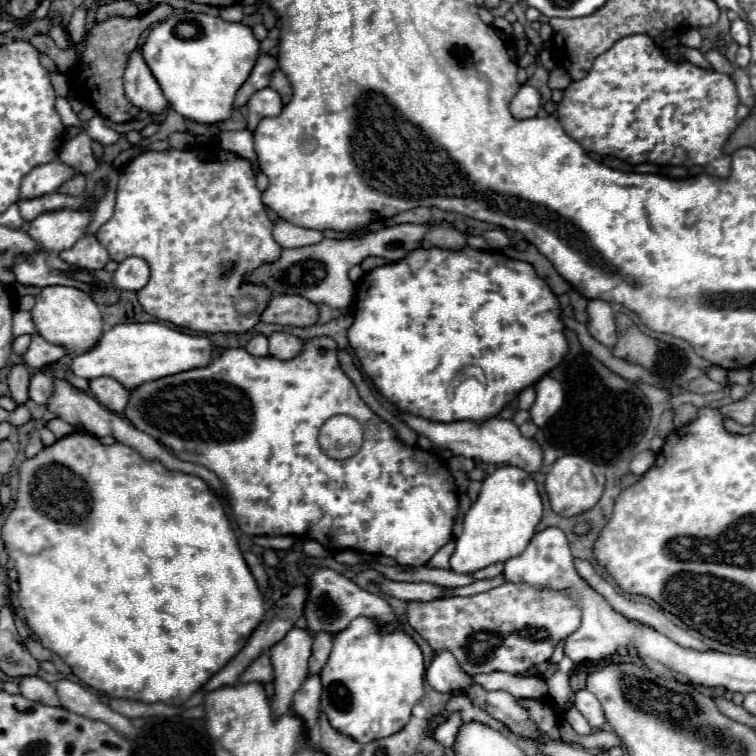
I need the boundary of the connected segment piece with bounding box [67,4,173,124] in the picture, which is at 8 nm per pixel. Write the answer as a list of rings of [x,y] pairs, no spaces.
[[[159,4],[155,10],[139,14],[135,18],[109,18],[101,24],[93,24],[93,30],[89,34],[89,44],[85,48],[85,54],[81,58],[81,66],[79,72],[71,70],[69,76],[69,84],[71,90],[75,94],[79,94],[81,100],[89,102],[101,116],[109,118],[111,122],[131,122],[139,110],[133,108],[123,92],[123,70],[127,66],[129,56],[133,54],[133,50],[137,48],[137,40],[141,36],[141,32],[145,28],[149,28],[153,22],[161,22],[165,20],[169,14],[173,14],[173,6],[171,4]]]

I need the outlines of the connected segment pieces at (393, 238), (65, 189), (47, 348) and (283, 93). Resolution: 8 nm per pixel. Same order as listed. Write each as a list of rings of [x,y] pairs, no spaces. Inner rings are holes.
[[[433,222],[399,224],[399,226],[383,228],[379,232],[371,232],[363,238],[351,238],[351,240],[323,238],[319,244],[313,244],[313,246],[281,250],[281,256],[275,262],[261,264],[253,272],[249,272],[243,278],[243,282],[271,288],[273,294],[299,294],[315,304],[327,304],[327,306],[339,308],[339,310],[343,310],[343,314],[347,314],[347,308],[353,298],[351,280],[347,278],[349,268],[355,264],[361,264],[361,260],[365,260],[367,256],[381,256],[391,262],[405,258],[409,252],[413,252],[415,248],[421,246],[421,240],[429,232],[431,226],[433,226]]]
[[[77,174],[75,178],[71,178],[69,182],[65,182],[61,188],[59,188],[61,194],[69,194],[69,196],[77,196],[77,194],[83,194],[85,192],[85,176],[83,174]]]
[[[35,334],[31,344],[29,344],[29,352],[25,352],[23,360],[31,366],[31,368],[43,368],[51,362],[57,362],[59,358],[65,356],[65,350],[61,346],[49,344],[43,336]]]
[[[275,70],[275,72],[273,72],[269,86],[279,92],[279,96],[281,96],[281,100],[283,100],[285,104],[291,100],[291,84],[289,84],[289,80],[285,78],[285,74],[283,74],[281,70]]]

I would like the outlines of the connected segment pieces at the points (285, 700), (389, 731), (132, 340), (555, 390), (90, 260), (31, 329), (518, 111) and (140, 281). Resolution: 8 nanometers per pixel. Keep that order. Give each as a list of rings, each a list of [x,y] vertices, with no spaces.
[[[293,628],[269,654],[275,668],[275,696],[271,702],[273,718],[279,718],[291,710],[293,694],[307,678],[307,660],[311,656],[313,638],[303,628]]]
[[[359,616],[351,626],[333,636],[329,662],[321,670],[321,708],[329,724],[357,742],[393,736],[411,718],[413,706],[423,696],[425,664],[417,642],[403,630],[381,634],[375,620]]]
[[[145,322],[145,324],[117,324],[101,336],[97,346],[81,356],[75,356],[71,370],[75,376],[93,380],[99,376],[111,376],[119,380],[125,388],[135,388],[163,376],[177,372],[203,368],[211,364],[215,344],[207,336],[183,334],[163,322]]]
[[[549,376],[539,378],[533,388],[537,392],[537,398],[535,398],[529,414],[531,414],[531,420],[541,428],[561,408],[563,392],[561,392],[561,384],[557,384],[557,380],[553,380]]]
[[[87,234],[59,256],[69,264],[75,264],[79,268],[89,268],[89,270],[101,270],[109,262],[109,254],[105,252],[105,248],[97,244],[95,236],[87,236]]]
[[[17,310],[13,316],[13,334],[21,336],[21,334],[35,334],[35,324],[31,320],[31,312],[23,312]]]
[[[523,84],[519,88],[519,92],[513,96],[511,100],[511,114],[513,118],[517,120],[525,120],[525,118],[535,118],[537,112],[539,112],[539,106],[541,106],[541,96],[539,92],[529,86],[529,84]]]
[[[127,258],[123,260],[115,274],[113,282],[121,290],[141,290],[149,280],[149,266],[141,258]]]

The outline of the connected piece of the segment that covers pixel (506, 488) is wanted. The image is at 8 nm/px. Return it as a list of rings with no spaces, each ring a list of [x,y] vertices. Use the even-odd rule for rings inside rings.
[[[517,466],[497,468],[491,476],[487,476],[483,480],[483,488],[479,492],[479,498],[471,504],[469,512],[465,514],[463,534],[455,540],[455,552],[451,554],[451,560],[449,560],[451,570],[457,574],[473,574],[481,568],[495,564],[495,562],[505,562],[513,556],[519,556],[527,548],[527,544],[531,542],[535,528],[541,520],[541,514],[543,514],[543,504],[541,504],[535,480],[525,470],[521,470]]]

